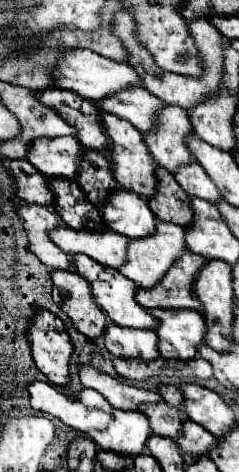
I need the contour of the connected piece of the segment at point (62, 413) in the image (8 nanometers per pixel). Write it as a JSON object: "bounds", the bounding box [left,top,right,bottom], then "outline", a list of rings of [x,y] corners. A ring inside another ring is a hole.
{"bounds":[28,382,152,456],"outline":[[[32,382],[28,386],[28,394],[30,394],[30,406],[34,410],[46,412],[58,418],[60,422],[64,422],[66,426],[80,430],[82,434],[92,438],[102,450],[110,450],[110,452],[118,452],[126,456],[138,456],[146,452],[144,442],[152,436],[152,430],[150,430],[146,416],[142,416],[140,412],[126,412],[126,410],[112,408],[106,398],[86,388],[76,396],[66,396],[58,392],[54,386],[50,386],[48,382]]]}

